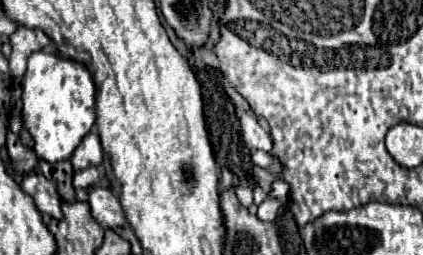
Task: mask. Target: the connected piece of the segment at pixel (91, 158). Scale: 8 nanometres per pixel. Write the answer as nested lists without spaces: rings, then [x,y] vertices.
[[[90,133],[82,139],[74,155],[70,157],[70,163],[74,171],[82,171],[86,167],[96,167],[102,163],[102,147],[100,147],[100,137],[96,133]]]

